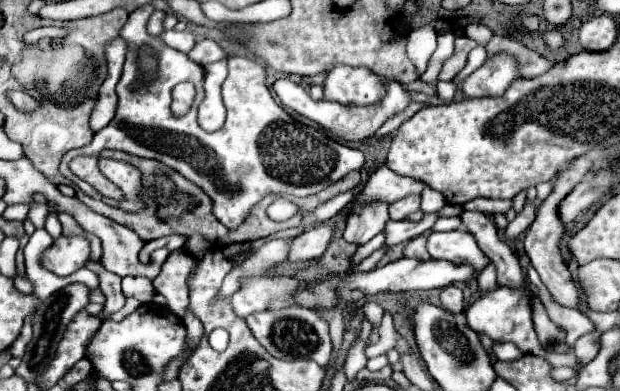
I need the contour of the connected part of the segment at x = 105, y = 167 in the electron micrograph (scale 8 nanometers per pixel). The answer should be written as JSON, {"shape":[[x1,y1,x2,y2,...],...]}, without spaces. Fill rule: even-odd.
{"shape":[[99,158,99,168,101,172,111,180,115,182,121,192,123,192,123,200,111,200,111,198,105,198,101,196,95,188,91,188,87,182,79,180,77,178,77,186,87,194,87,196,93,196,93,198,99,198,111,206,117,206,117,208,123,208,127,212,135,212,135,210,141,210,144,206,144,202,139,198,139,188,141,188,141,172,137,168,133,168,131,164,125,164,125,162,117,162,117,160,105,160,105,158]]}

